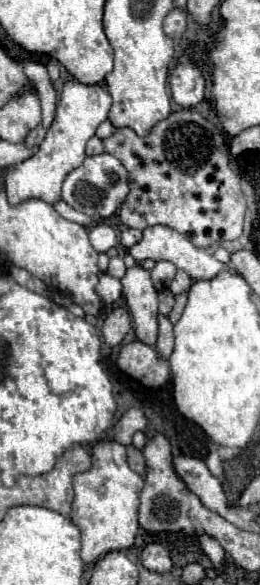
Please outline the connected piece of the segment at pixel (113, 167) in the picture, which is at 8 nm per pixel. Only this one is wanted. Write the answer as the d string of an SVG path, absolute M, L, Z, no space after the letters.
M100 153L100 155L86 157L78 169L68 173L68 177L64 179L64 185L62 185L62 199L70 207L74 207L86 215L106 219L106 217L114 215L116 209L124 203L128 191L130 191L130 187L128 187L126 167L114 155Z

